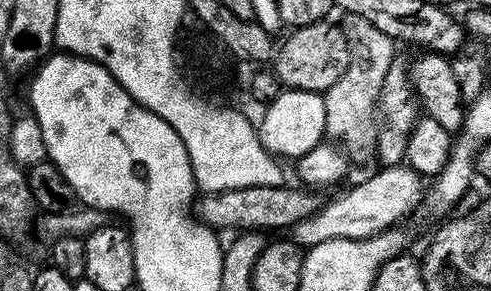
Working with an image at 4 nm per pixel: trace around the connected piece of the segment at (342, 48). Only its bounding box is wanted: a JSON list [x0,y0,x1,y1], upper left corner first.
[272,20,350,94]

